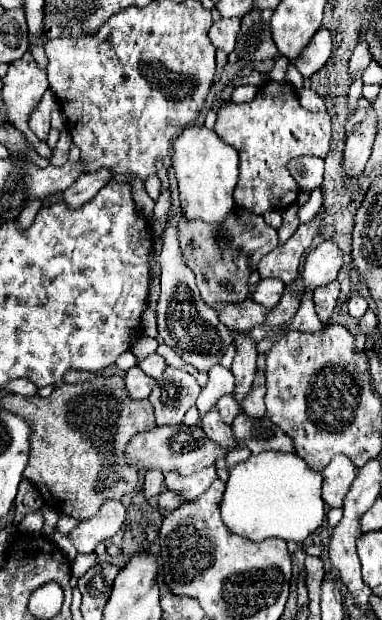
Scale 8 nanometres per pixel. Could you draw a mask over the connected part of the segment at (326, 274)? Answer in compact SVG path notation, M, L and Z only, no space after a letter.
M326 240L322 244L318 244L306 258L304 270L302 270L302 278L306 288L318 288L318 286L326 286L330 284L338 270L342 268L344 260L342 260L342 250Z

